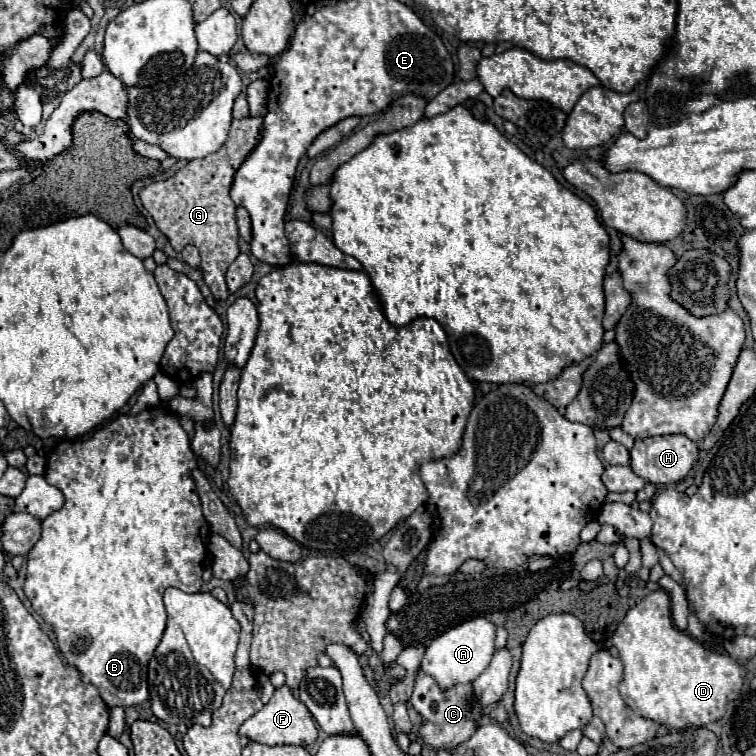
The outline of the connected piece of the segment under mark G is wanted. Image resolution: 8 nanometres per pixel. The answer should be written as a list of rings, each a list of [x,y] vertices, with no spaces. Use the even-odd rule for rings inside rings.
[[[243,117],[231,121],[231,131],[225,145],[203,159],[195,159],[185,163],[173,177],[165,181],[155,181],[141,187],[139,197],[143,207],[153,217],[157,229],[169,239],[171,247],[195,245],[201,253],[201,273],[205,283],[209,285],[215,299],[225,301],[229,297],[225,285],[225,271],[239,255],[239,235],[235,223],[235,203],[229,197],[229,187],[233,181],[233,173],[243,163],[243,159],[253,151],[259,141],[259,131],[263,125],[263,117]]]

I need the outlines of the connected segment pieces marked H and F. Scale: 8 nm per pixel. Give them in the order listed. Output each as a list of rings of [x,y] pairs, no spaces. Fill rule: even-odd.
[[[665,435],[665,437],[647,437],[641,441],[635,441],[631,449],[631,467],[633,471],[643,477],[649,483],[655,485],[667,485],[681,481],[697,461],[699,447],[695,441],[691,441],[685,435]]]
[[[283,685],[275,689],[275,695],[271,697],[267,705],[263,705],[261,711],[257,711],[251,719],[247,719],[241,725],[239,735],[249,737],[251,741],[257,741],[257,743],[265,743],[265,745],[303,745],[307,747],[315,743],[317,727],[315,727],[315,721],[309,709],[291,693],[287,685]]]

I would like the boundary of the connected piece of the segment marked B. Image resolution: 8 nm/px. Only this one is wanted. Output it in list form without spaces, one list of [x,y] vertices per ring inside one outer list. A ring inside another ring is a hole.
[[[153,407],[153,409],[141,411],[137,415],[121,415],[113,421],[109,421],[103,429],[95,431],[95,435],[89,437],[87,441],[63,441],[55,447],[55,451],[51,453],[51,457],[47,461],[45,479],[47,479],[47,483],[51,483],[53,487],[57,487],[63,493],[65,505],[41,521],[41,539],[33,545],[33,549],[27,555],[25,595],[31,601],[33,611],[39,613],[43,617],[43,621],[53,627],[61,655],[67,659],[69,665],[75,665],[79,669],[81,679],[85,683],[91,683],[99,689],[103,701],[109,707],[137,705],[149,697],[149,693],[147,693],[147,663],[149,663],[155,647],[159,645],[163,631],[165,631],[165,623],[167,623],[167,615],[163,615],[165,613],[163,591],[167,587],[177,587],[185,593],[197,593],[203,585],[201,573],[203,573],[203,563],[207,557],[211,529],[201,513],[199,493],[195,487],[195,479],[191,475],[193,469],[197,469],[197,459],[195,459],[195,453],[191,451],[189,437],[185,433],[185,429],[181,427],[179,417],[165,407]]]

